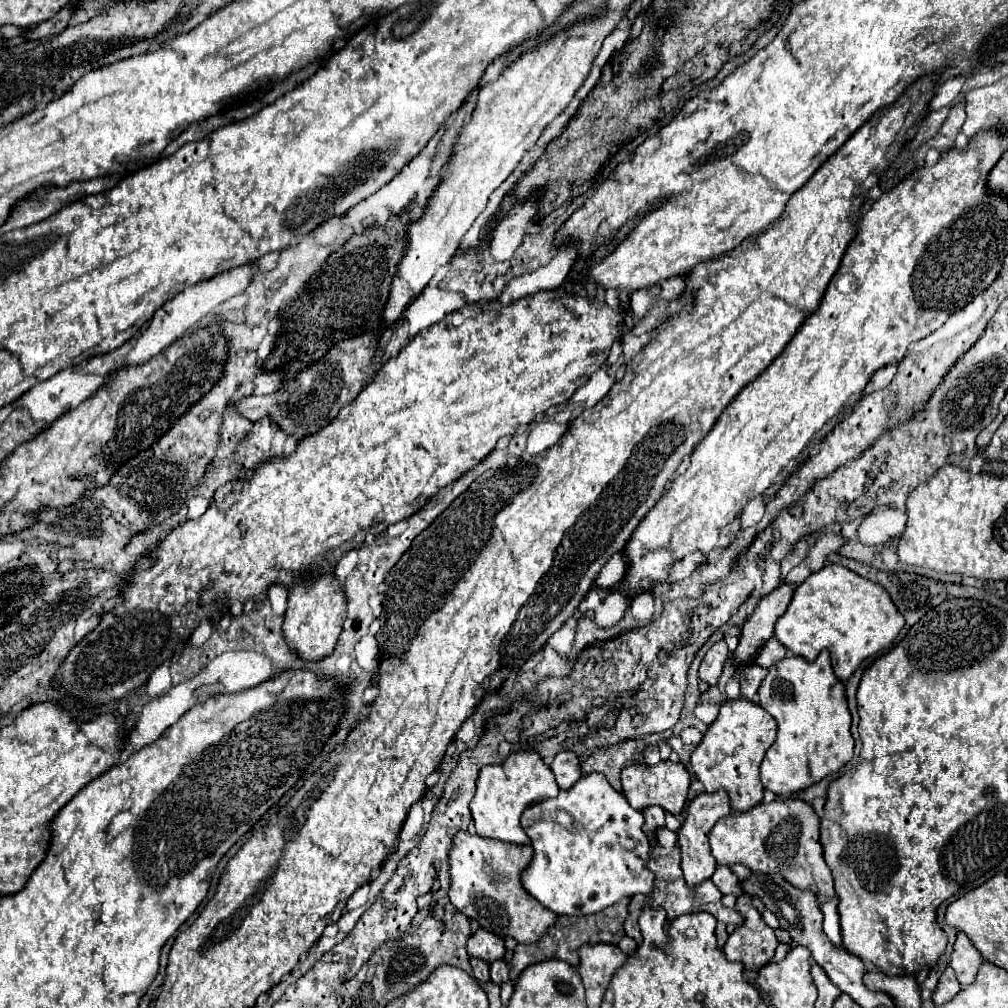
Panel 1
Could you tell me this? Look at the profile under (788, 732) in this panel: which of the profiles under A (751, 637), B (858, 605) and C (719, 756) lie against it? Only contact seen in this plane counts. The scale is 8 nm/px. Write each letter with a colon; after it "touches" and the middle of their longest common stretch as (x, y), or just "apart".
A: apart
B: touches (816, 658)
C: touches (772, 742)

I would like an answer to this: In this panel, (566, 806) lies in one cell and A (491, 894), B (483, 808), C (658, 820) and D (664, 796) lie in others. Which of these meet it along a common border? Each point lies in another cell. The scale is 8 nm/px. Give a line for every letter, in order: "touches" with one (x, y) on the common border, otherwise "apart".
A: touches (528, 891)
B: touches (530, 805)
C: touches (642, 829)
D: touches (629, 803)

